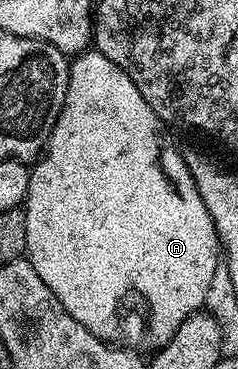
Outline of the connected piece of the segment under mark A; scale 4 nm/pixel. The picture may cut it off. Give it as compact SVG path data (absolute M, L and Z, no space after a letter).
M88 48L83 53L74 55L69 65L71 71L65 92L65 104L57 116L57 124L41 157L29 170L31 179L25 199L27 215L25 257L33 264L37 276L41 276L45 284L49 284L53 296L61 300L61 308L65 308L65 312L69 312L69 316L73 316L77 324L89 328L93 336L97 336L103 342L134 348L139 352L144 352L143 350L158 352L165 344L169 344L169 340L173 340L177 328L181 328L181 324L189 315L204 309L209 284L213 281L213 272L217 272L217 268L221 265L219 234L215 231L213 220L197 192L197 184L193 184L193 176L187 167L186 157L174 150L175 142L167 135L169 133L167 123L159 119L157 112L153 112L149 104L145 104L145 96L137 92L137 84L133 84L133 80L129 80L127 73L117 68L113 60L109 60L94 48Z

